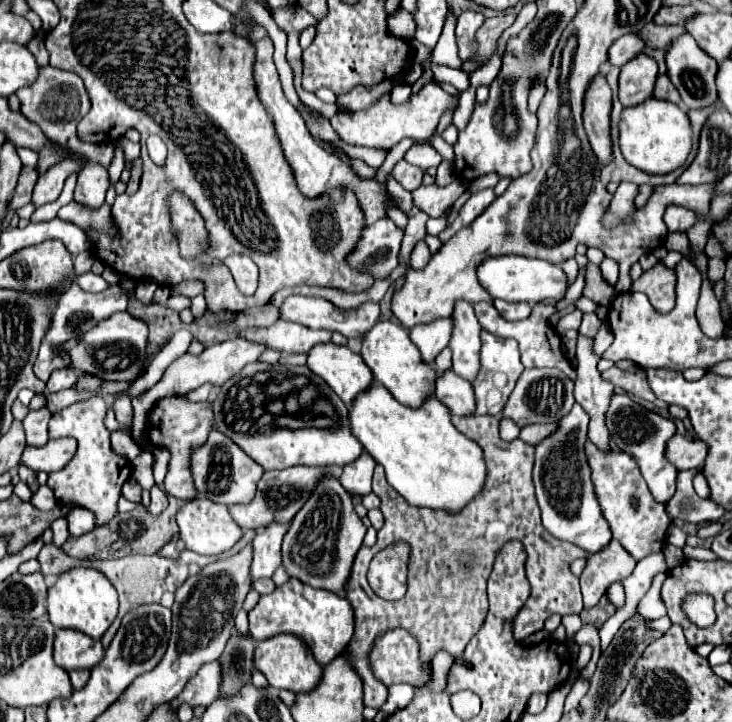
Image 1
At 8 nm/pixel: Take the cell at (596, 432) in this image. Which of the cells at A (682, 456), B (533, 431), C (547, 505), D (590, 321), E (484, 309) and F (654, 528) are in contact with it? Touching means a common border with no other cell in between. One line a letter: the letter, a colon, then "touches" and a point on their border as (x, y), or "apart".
A: apart
B: apart
C: touches (588, 417)
D: touches (585, 335)
E: touches (576, 373)
F: touches (596, 445)

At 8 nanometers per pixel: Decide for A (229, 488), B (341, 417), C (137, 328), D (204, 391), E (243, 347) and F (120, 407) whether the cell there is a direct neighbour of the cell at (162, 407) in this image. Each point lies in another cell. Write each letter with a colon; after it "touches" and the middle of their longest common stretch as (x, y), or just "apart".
A: touches (190, 462)
B: touches (213, 414)
C: apart
D: touches (194, 401)
E: touches (162, 397)
F: apart

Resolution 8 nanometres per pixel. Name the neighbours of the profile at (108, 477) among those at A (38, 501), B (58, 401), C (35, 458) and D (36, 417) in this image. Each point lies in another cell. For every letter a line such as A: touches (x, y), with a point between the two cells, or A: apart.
A: touches (53, 493)
B: touches (74, 403)
C: touches (71, 456)
D: touches (47, 426)

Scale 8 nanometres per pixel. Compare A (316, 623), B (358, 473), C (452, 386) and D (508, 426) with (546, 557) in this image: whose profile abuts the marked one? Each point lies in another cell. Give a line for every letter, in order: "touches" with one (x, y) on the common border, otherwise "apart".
A: touches (354, 622)
B: touches (372, 477)
C: touches (462, 415)
D: touches (499, 434)

